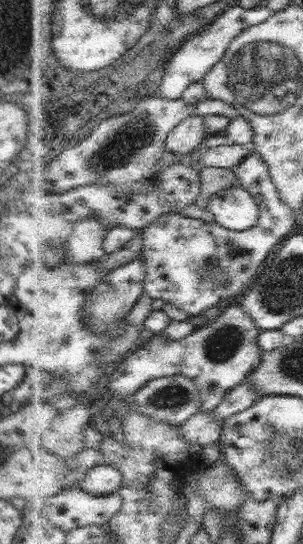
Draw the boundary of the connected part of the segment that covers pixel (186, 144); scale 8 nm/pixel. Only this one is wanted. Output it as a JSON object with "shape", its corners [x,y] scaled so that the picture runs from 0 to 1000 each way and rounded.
{"shape":[[[627,211],[607,219],[558,250],[558,276],[578,283],[630,283],[670,270],[693,252],[680,222],[680,213],[667,211]]]}

